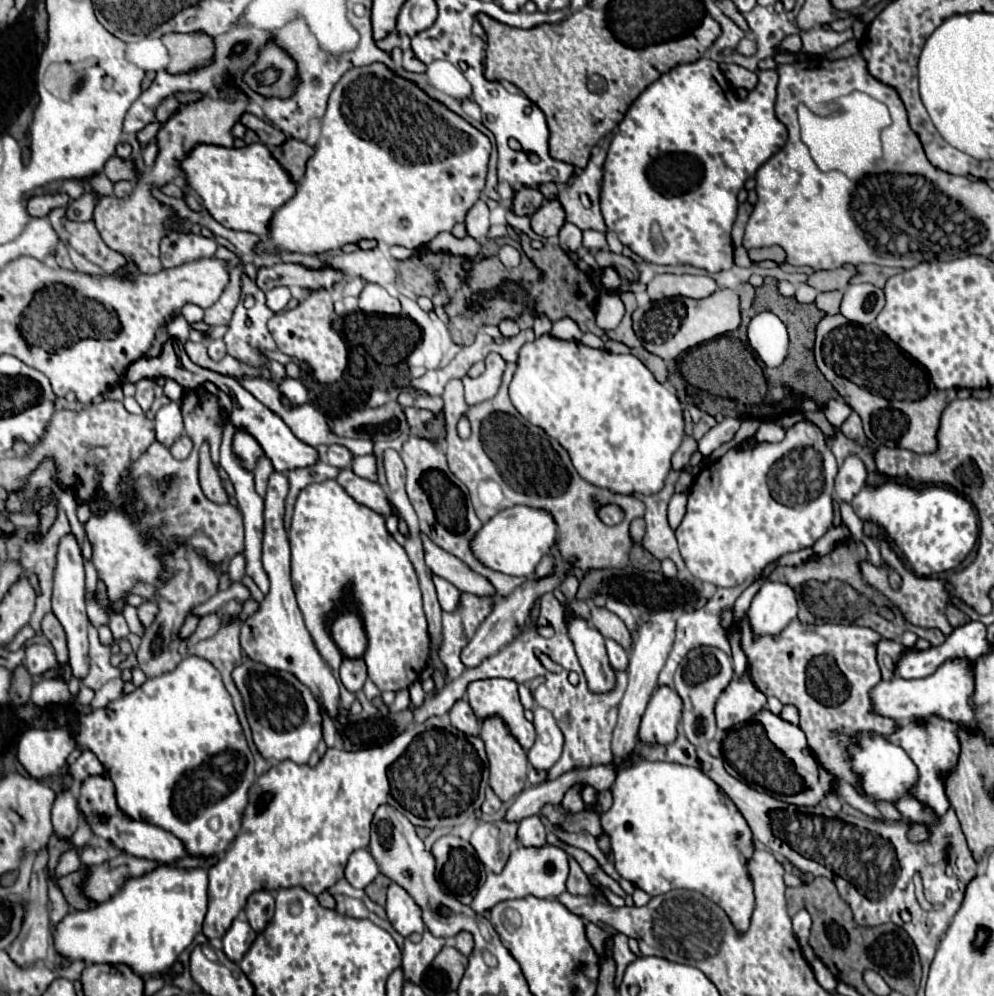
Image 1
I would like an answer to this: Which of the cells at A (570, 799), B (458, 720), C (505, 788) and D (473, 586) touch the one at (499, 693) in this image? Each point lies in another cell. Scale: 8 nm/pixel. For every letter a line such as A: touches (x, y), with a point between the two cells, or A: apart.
A: apart
B: touches (472, 710)
C: touches (507, 730)
D: apart

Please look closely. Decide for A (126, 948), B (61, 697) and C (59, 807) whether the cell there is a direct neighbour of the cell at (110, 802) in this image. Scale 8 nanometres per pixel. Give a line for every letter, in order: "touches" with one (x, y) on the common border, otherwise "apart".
A: touches (165, 862)
B: apart
C: touches (78, 807)

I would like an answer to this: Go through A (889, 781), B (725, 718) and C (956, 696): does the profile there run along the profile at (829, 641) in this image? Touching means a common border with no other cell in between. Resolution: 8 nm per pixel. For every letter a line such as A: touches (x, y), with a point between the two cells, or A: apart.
A: touches (847, 761)
B: touches (758, 689)
C: touches (876, 709)

